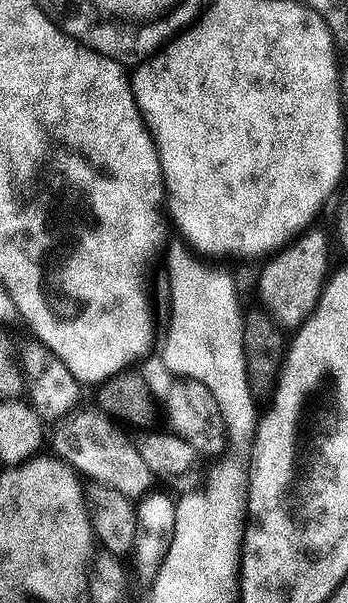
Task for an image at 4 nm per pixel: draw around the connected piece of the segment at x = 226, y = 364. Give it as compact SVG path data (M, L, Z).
M171 244L164 253L166 273L170 276L170 322L166 325L162 361L167 371L174 373L170 375L189 375L212 391L222 412L227 438L253 438L260 413L254 410L256 397L246 378L242 346L244 313L238 310L239 294L234 278L229 272L226 274L222 269L212 269L208 266L211 264L203 263L185 244L177 244Z

